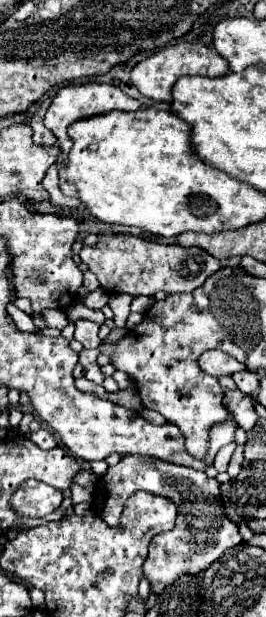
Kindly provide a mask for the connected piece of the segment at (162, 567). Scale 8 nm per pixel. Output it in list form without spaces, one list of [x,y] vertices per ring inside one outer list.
[[[124,456],[116,466],[108,468],[108,472],[98,480],[98,484],[100,488],[94,496],[94,508],[98,516],[110,526],[120,524],[124,502],[130,498],[130,494],[138,490],[162,494],[178,506],[178,528],[154,536],[149,545],[148,558],[144,562],[144,576],[150,580],[150,586],[156,594],[160,594],[182,574],[198,574],[206,570],[228,548],[238,546],[242,542],[238,526],[230,522],[224,514],[218,480],[208,478],[204,472],[156,458]]]

